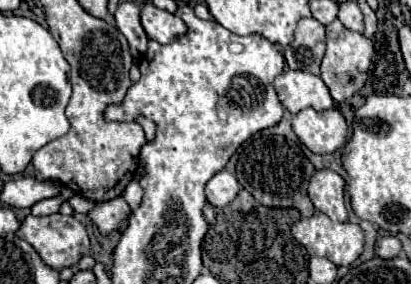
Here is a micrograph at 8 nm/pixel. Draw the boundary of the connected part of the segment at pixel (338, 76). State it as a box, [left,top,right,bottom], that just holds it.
[321,18,375,103]

